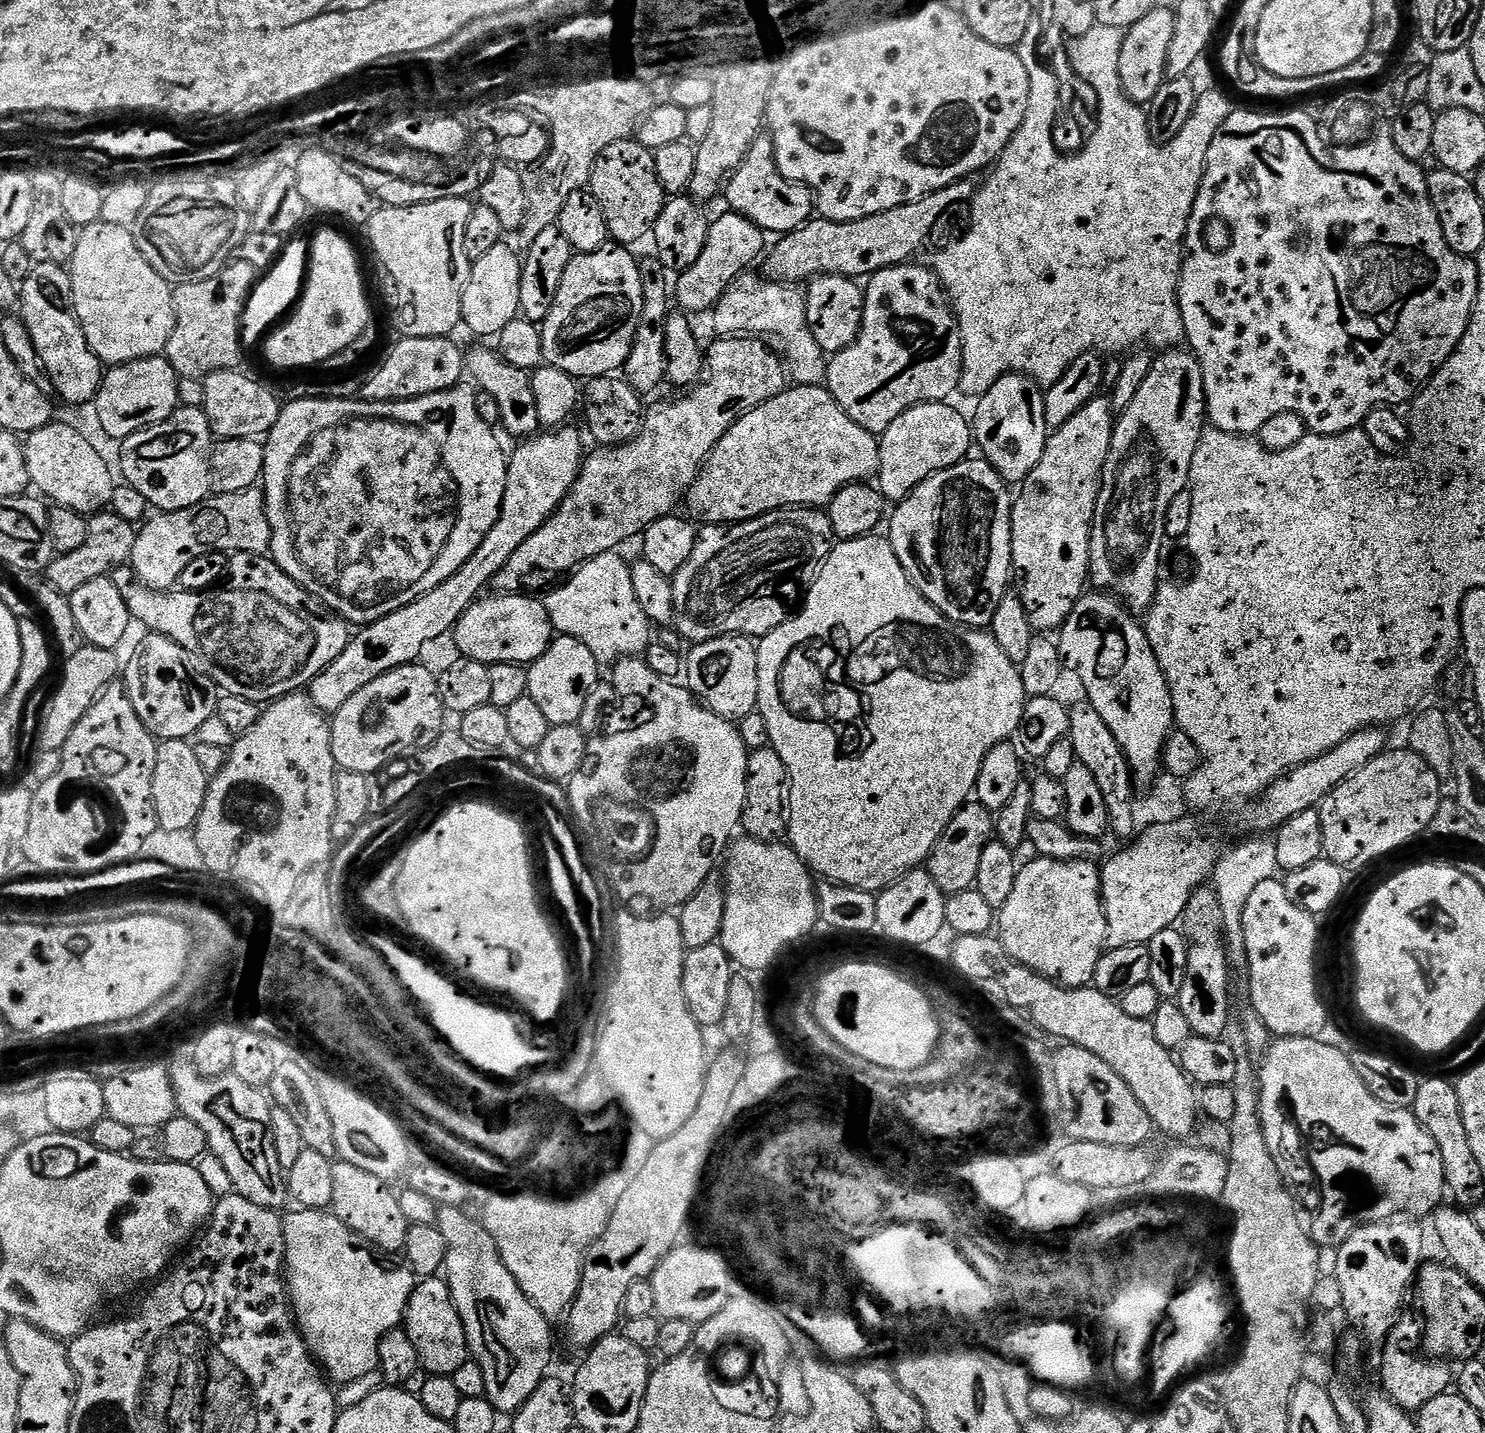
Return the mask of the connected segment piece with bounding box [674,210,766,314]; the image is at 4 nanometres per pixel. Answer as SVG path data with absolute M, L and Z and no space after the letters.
M725 211L725 216L720 216L711 221L706 234L706 246L694 262L684 272L679 273L674 280L674 300L676 300L685 313L704 312L715 309L716 304L726 294L726 290L737 278L745 275L752 263L759 261L765 255L766 234L757 224L750 222L750 218L740 216L737 212Z

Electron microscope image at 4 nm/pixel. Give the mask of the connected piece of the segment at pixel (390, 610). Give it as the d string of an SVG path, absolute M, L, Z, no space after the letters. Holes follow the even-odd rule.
M461 382L456 387L446 390L445 392L435 392L419 396L413 400L391 400L390 402L374 402L353 398L350 400L288 400L283 405L278 414L278 422L268 432L266 439L263 441L264 446L264 475L262 477L262 487L264 489L264 501L266 502L266 518L272 531L272 547L270 549L271 560L278 565L298 586L311 594L315 600L327 606L330 611L347 620L349 625L363 626L373 624L380 620L386 614L394 614L394 610L402 610L410 602L414 602L422 594L442 586L450 574L454 574L466 561L482 546L482 538L490 534L490 526L498 522L498 514L502 510L502 494L506 494L506 474L508 473L508 456L506 448L500 445L500 440L496 437L497 429L493 425L482 422L482 414L478 414L476 405L477 389L471 383ZM412 432L424 432L424 436L432 436L436 444L440 444L440 452L444 452L444 460L448 460L448 468L452 468L452 476L456 476L456 484L460 484L460 520L456 520L456 532L440 544L440 540L420 540L416 544L416 528L412 524L392 524L392 528L384 528L384 508L392 512L392 508L408 508L408 512L416 512L420 504L420 496L424 496L424 504L428 500L444 500L444 472L428 472L424 480L420 476L412 476ZM400 496L400 504L392 504ZM384 544L392 548L392 552L384 552ZM384 580L392 580L392 584L412 584L412 588L400 588L400 592L408 592L408 596L384 596Z

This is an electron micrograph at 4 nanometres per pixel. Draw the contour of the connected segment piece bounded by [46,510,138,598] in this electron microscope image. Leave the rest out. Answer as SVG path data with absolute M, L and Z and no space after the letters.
M101 510L87 517L86 542L78 550L70 550L65 556L57 555L46 569L46 579L52 588L64 596L71 597L74 590L94 582L94 578L111 577L115 568L129 563L136 541L137 525L125 520L111 510Z

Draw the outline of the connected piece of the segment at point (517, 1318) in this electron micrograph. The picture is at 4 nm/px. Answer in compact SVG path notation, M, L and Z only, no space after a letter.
M441 1207L436 1213L435 1225L442 1230L442 1238L446 1238L448 1243L442 1272L447 1279L454 1306L464 1323L471 1359L482 1370L484 1396L496 1407L497 1413L515 1414L549 1375L548 1367L552 1364L552 1328L548 1324L551 1323L549 1317L543 1316L538 1306L534 1306L534 1302L522 1294L514 1274L506 1270L498 1254L498 1246L484 1229L483 1223L464 1212L463 1207Z

